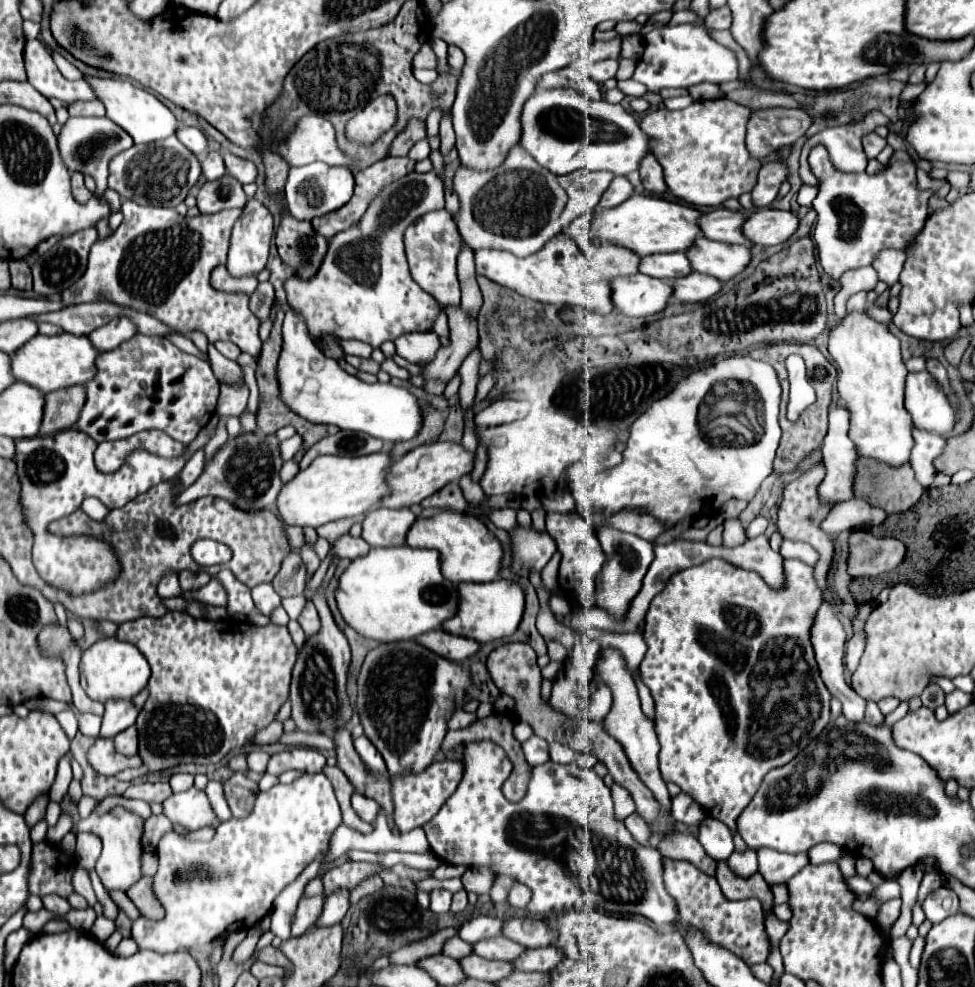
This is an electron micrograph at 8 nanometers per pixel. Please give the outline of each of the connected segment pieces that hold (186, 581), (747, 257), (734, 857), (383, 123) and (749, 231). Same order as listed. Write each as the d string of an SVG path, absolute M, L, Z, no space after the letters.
M201 570L201 572L181 572L179 574L179 582L181 582L181 588L185 590L185 592L189 592L189 590L197 590L197 588L201 588L203 584L207 584L209 582L209 574L205 572L205 570Z
M699 236L687 250L687 258L695 272L715 276L723 282L741 274L751 262L751 250L739 244L725 244Z
M747 850L743 854L739 852L733 852L729 858L727 858L727 864L731 868L731 872L735 872L737 876L741 878L749 878L751 874L757 872L757 856L753 850Z
M379 96L349 120L347 136L357 142L373 142L395 124L395 112L395 100Z
M761 208L749 214L747 222L743 224L743 234L755 244L775 246L775 244L785 244L795 234L797 228L799 228L799 218L793 212Z

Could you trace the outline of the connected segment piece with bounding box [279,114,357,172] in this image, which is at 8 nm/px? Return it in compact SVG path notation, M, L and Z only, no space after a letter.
M321 114L303 116L295 134L279 146L279 154L289 166L305 166L319 160L329 166L345 166L351 172L357 172L355 160L337 146L333 124Z

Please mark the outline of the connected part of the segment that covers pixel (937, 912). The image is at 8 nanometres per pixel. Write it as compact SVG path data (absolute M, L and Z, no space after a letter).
M941 888L941 890L937 890L937 892L933 892L925 898L923 912L925 912L925 918L929 922L937 924L937 922L945 920L947 916L957 914L959 912L957 904L959 904L959 900L953 894L953 890L951 888Z

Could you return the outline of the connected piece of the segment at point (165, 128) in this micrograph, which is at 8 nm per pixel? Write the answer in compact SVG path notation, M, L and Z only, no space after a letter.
M85 78L85 80L93 86L97 98L105 104L107 118L113 120L117 126L121 126L133 138L135 144L149 144L149 142L155 142L155 140L165 140L167 136L175 136L175 132L179 130L177 118L151 92L147 92L143 88L137 88L137 86L133 86L131 82L125 82L125 80L111 80L111 78L107 78L107 80Z

